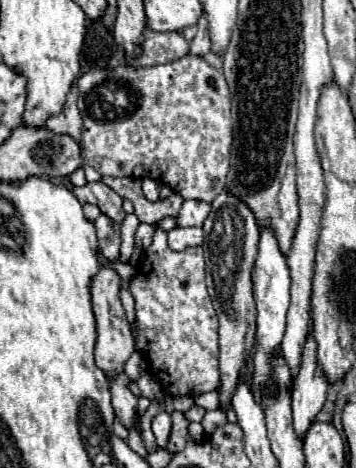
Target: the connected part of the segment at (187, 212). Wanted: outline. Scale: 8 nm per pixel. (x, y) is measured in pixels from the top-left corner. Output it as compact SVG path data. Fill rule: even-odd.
M185 200L177 216L177 226L203 226L209 210L211 210L211 204L207 202Z

